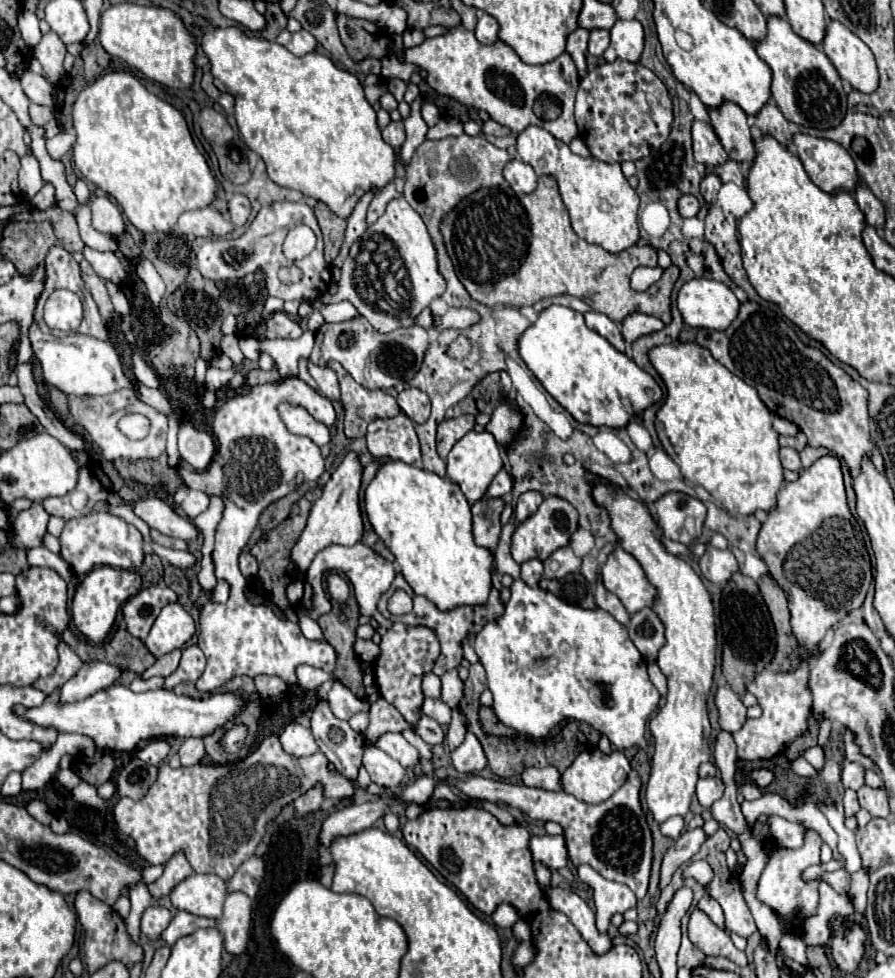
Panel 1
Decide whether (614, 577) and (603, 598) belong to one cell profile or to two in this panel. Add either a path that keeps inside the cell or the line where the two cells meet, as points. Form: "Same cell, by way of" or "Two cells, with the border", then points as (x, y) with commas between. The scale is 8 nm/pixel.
Two cells, with the border (599, 577), (606, 590), (620, 598), (620, 602), (622, 602), (624, 608), (631, 615)

